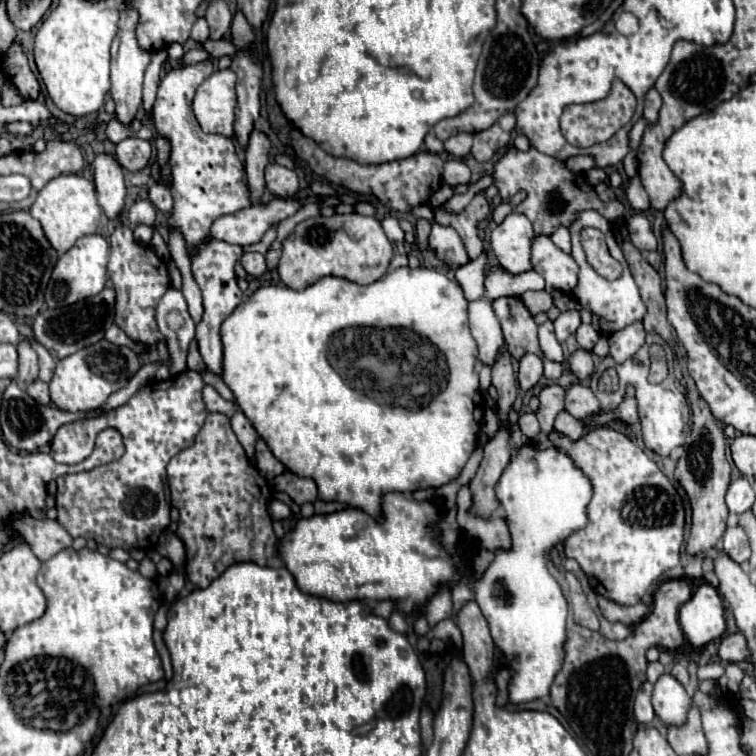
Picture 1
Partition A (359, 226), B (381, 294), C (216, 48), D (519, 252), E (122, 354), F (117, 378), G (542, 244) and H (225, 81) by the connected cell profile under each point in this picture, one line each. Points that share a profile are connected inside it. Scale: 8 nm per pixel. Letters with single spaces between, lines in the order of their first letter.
A
B
C
D
E F
G
H

